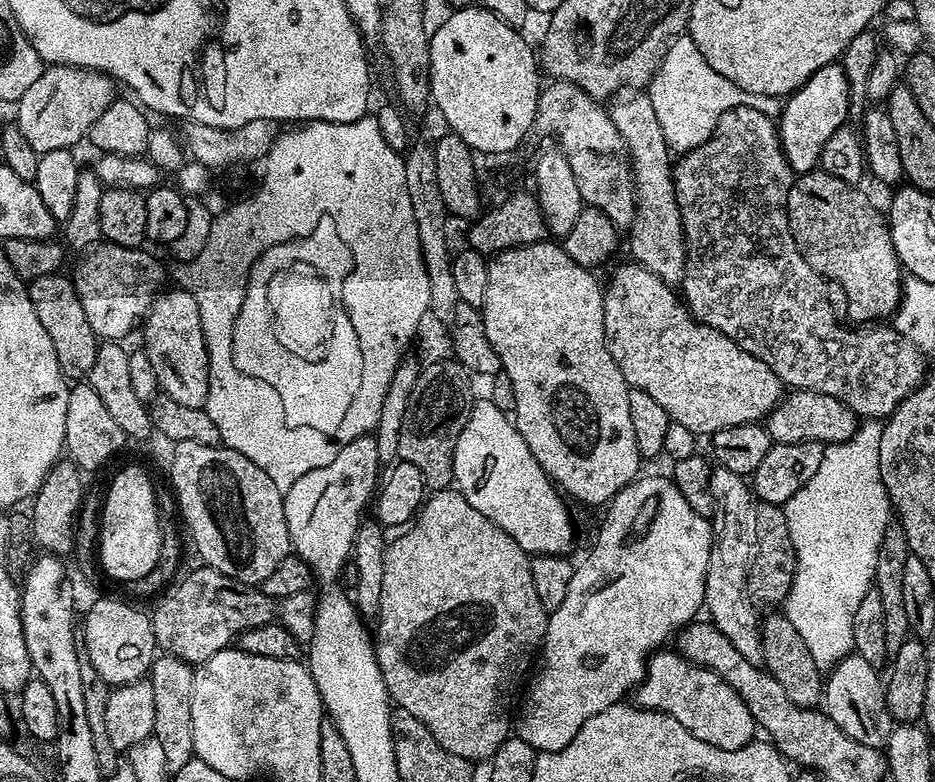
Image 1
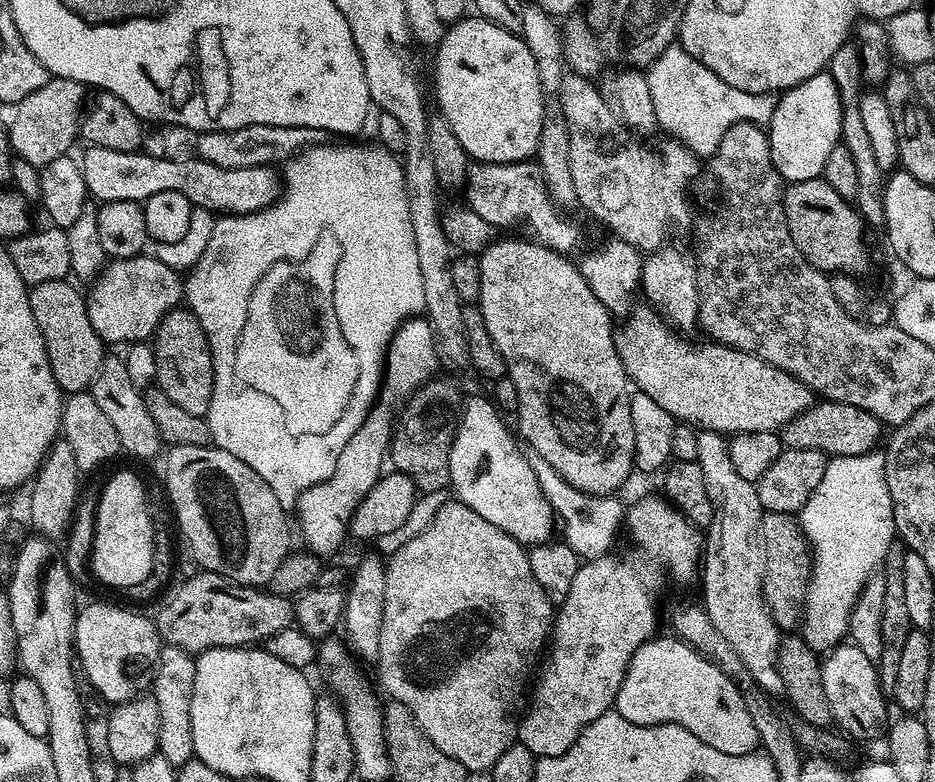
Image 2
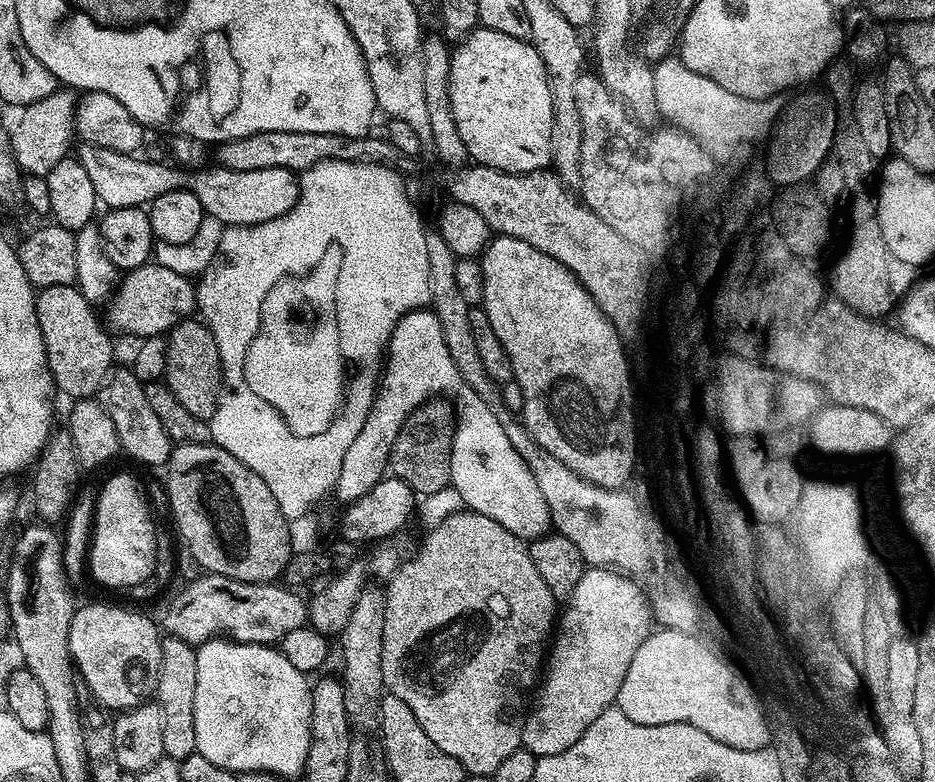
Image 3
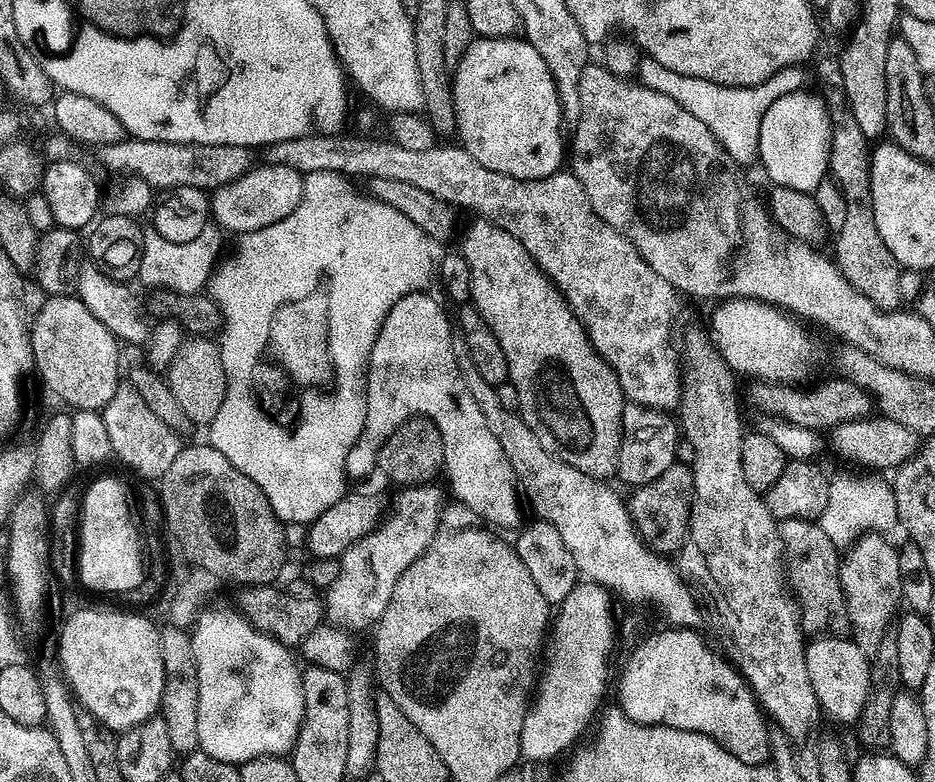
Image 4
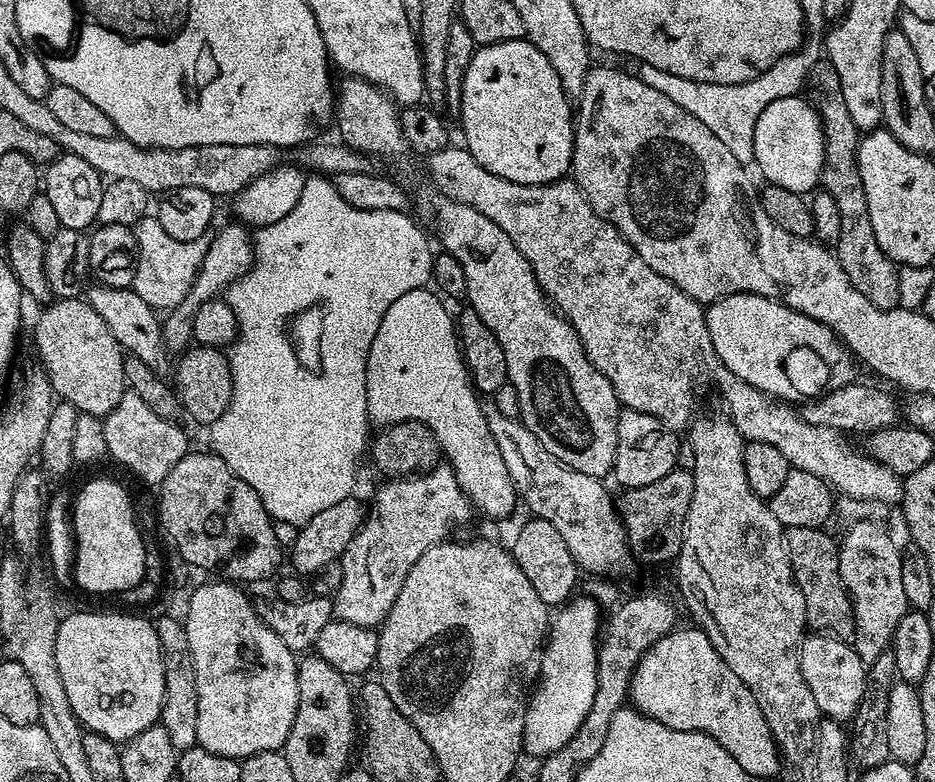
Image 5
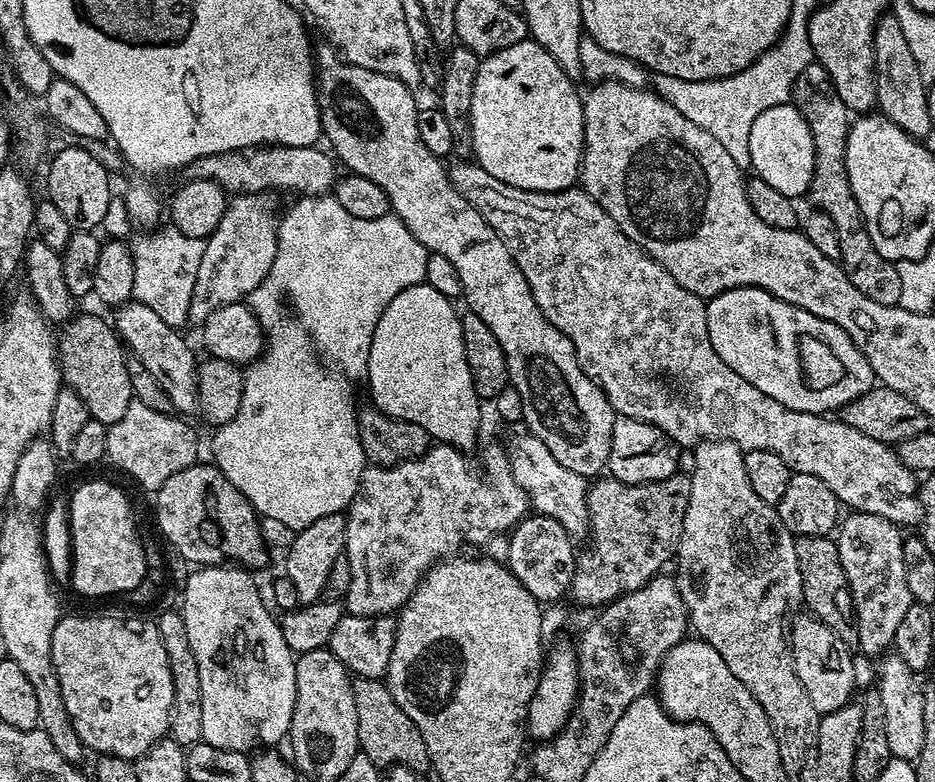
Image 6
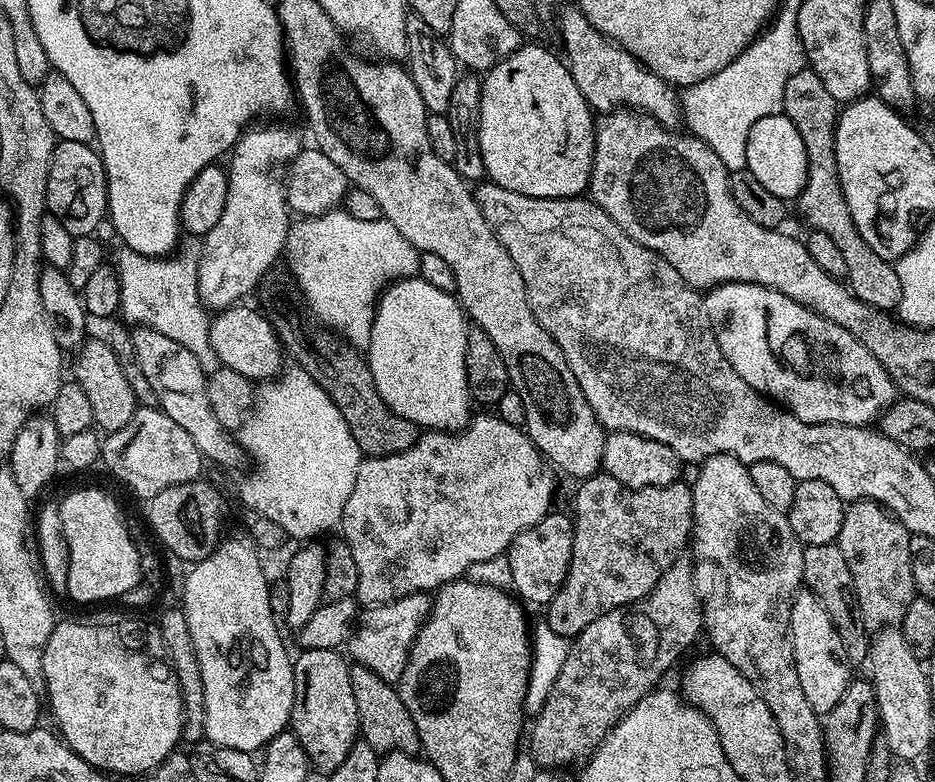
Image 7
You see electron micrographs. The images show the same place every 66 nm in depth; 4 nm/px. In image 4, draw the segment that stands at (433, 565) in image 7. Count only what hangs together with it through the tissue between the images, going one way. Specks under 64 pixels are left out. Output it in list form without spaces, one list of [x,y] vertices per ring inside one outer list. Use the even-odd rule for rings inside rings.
[[[408,486],[396,496],[396,509],[354,546],[339,557],[338,578],[322,596],[322,616],[334,628],[343,628],[349,634],[371,629],[380,619],[398,578],[432,545],[440,524],[440,492],[436,486]]]

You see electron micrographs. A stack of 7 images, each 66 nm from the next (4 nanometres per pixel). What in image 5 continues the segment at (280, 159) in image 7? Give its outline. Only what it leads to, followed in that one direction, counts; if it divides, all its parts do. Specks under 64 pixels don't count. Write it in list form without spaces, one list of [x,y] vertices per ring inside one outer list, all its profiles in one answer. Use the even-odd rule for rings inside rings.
[[[231,223],[216,236],[211,237],[206,258],[203,259],[203,266],[191,290],[188,291],[186,299],[183,299],[179,306],[163,317],[164,347],[169,353],[183,353],[193,343],[193,324],[200,306],[217,299],[229,284],[243,276],[251,267],[254,259],[254,244],[251,235],[248,236],[249,231],[241,223]]]

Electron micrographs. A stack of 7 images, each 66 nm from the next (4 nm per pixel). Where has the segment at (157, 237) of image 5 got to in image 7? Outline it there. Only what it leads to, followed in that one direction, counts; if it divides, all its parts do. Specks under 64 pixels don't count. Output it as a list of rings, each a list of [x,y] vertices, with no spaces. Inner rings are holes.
[[[195,247],[182,248],[167,258],[121,251],[118,263],[120,312],[125,316],[125,321],[133,320],[133,325],[158,330],[158,334],[166,334],[166,338],[174,338],[174,342],[186,346],[186,350],[198,358],[202,370],[211,374],[216,371],[218,361],[208,333],[210,312],[199,298],[196,269],[198,252]]]

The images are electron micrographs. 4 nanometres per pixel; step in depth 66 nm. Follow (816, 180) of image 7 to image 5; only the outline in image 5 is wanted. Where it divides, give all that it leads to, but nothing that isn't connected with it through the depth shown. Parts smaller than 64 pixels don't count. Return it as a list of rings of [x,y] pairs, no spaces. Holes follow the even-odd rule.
[[[821,58],[814,62],[814,66],[808,75],[807,91],[812,91],[810,101],[816,112],[820,115],[822,130],[825,138],[824,168],[820,171],[820,184],[834,198],[835,205],[841,215],[841,236],[834,243],[834,255],[839,260],[846,278],[859,292],[866,294],[870,302],[879,308],[894,308],[900,303],[898,298],[898,265],[878,246],[878,238],[874,238],[874,226],[870,226],[870,210],[866,206],[866,190],[862,186],[862,178],[856,161],[856,151],[862,139],[859,128],[854,126],[854,118],[850,118],[850,110],[846,110],[846,98],[842,98],[842,82],[838,82],[838,70],[827,58]]]

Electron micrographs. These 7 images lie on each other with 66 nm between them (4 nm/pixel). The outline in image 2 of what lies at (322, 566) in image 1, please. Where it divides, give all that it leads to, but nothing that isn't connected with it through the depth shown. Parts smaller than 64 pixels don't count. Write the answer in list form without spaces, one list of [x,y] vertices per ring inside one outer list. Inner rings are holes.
[[[424,318],[405,320],[404,325],[396,331],[388,347],[380,394],[377,396],[375,404],[372,405],[372,409],[369,410],[368,416],[362,422],[362,426],[358,426],[358,430],[354,430],[354,438],[350,438],[350,442],[346,442],[346,446],[342,446],[342,454],[338,454],[336,472],[330,474],[330,478],[326,478],[318,486],[302,493],[300,501],[295,506],[295,515],[298,514],[302,519],[308,520],[307,547],[315,552],[317,556],[327,558],[327,556],[334,555],[339,550],[344,536],[346,540],[349,535],[348,523],[352,521],[352,515],[358,506],[358,502],[362,502],[362,498],[379,482],[382,473],[385,471],[386,457],[390,452],[392,433],[398,420],[398,413],[420,388],[423,388],[429,380],[437,375],[436,367],[439,364],[442,364],[442,353],[436,342],[436,331],[432,329],[431,324]]]

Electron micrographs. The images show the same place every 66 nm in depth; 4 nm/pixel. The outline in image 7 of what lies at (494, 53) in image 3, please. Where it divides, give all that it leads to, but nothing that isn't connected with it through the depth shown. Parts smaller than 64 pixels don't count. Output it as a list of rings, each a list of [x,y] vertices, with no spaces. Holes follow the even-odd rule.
[[[528,42],[514,54],[502,58],[492,68],[489,68],[481,83],[481,120],[480,142],[482,159],[485,163],[487,179],[493,184],[502,186],[506,192],[526,194],[530,198],[546,198],[547,200],[571,200],[588,192],[588,183],[592,173],[592,159],[596,145],[596,125],[594,109],[582,98],[582,90],[578,90],[578,82],[570,74],[567,63],[559,55],[555,56],[548,48],[539,48],[536,42]]]

